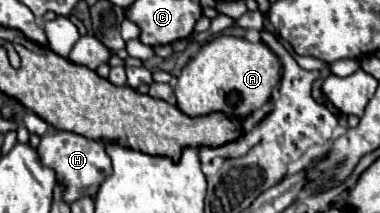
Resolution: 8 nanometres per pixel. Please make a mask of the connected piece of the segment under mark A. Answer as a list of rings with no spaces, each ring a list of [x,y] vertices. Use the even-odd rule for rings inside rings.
[[[217,37],[205,43],[183,67],[173,91],[177,107],[189,117],[209,115],[215,111],[233,117],[247,117],[271,97],[277,81],[279,59],[269,51],[269,47],[265,47],[265,43],[251,43],[243,37]]]

